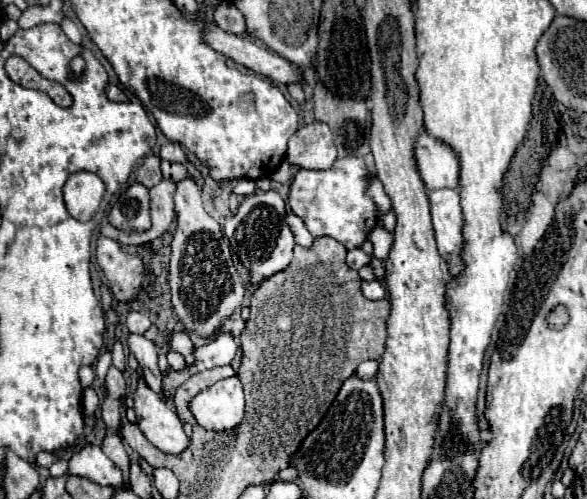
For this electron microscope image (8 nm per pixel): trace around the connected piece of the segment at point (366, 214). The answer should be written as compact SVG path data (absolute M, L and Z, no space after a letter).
M357 156L335 160L331 170L301 168L291 182L289 192L291 212L305 222L313 238L329 236L341 242L347 250L359 248L377 224L377 208L371 196L367 194L373 176L375 176L373 168L363 158Z

